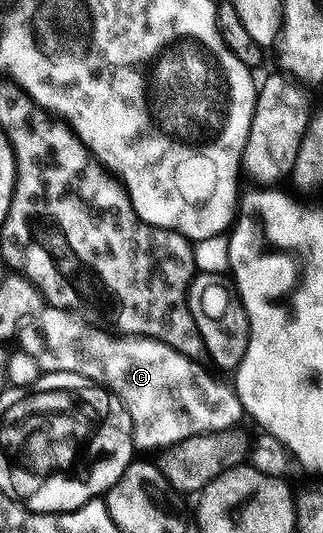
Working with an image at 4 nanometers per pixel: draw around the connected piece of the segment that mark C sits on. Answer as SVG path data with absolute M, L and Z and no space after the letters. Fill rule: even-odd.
M45 307L39 309L33 317L23 321L20 325L18 334L19 352L30 355L30 359L34 359L34 363L38 363L38 367L44 373L73 373L74 375L82 375L86 379L96 382L97 385L104 386L109 393L113 393L117 399L126 407L126 411L130 415L130 423L132 424L132 443L137 450L140 449L156 449L155 451L163 451L169 449L171 445L182 443L182 439L190 439L194 435L202 435L203 433L220 433L223 429L234 429L241 424L240 417L245 416L242 403L238 399L235 388L231 384L228 385L224 381L219 381L215 377L215 372L207 373L206 370L200 366L199 360L182 355L174 347L170 347L166 343L162 343L153 337L126 337L115 331L109 331L99 325L94 325L90 321L85 321L83 317L76 316L75 313L68 312L67 309L54 309Z

